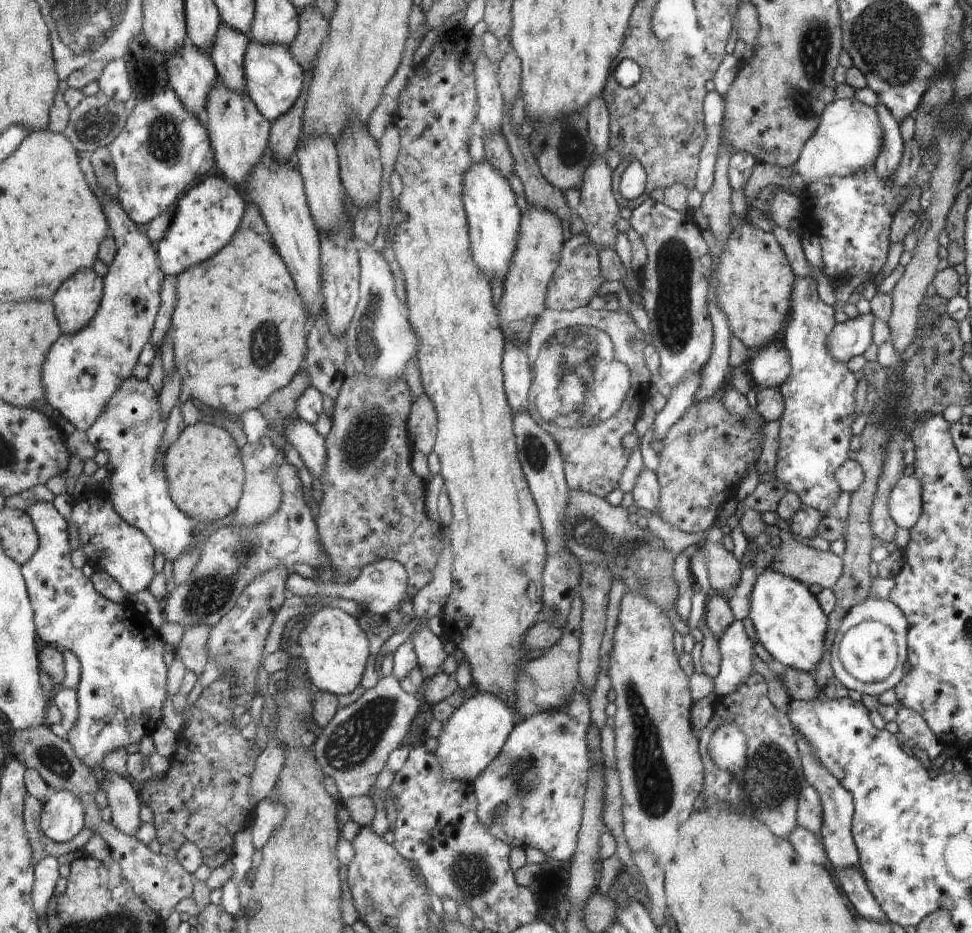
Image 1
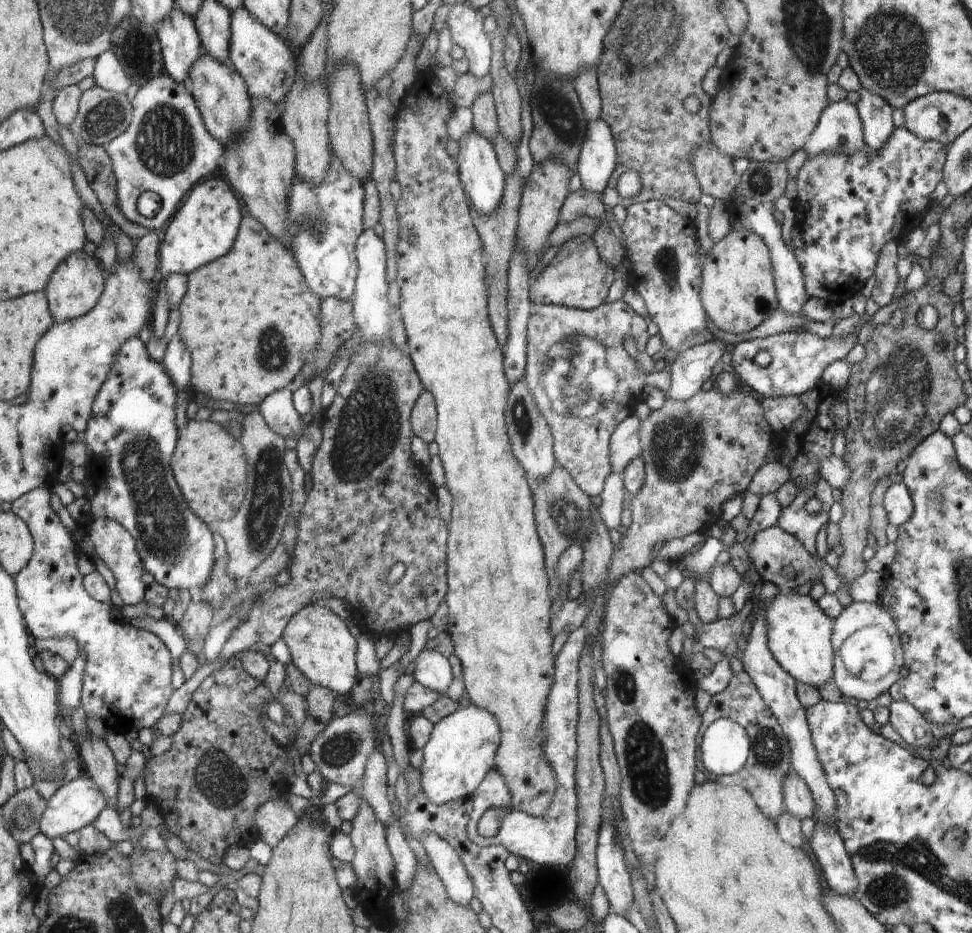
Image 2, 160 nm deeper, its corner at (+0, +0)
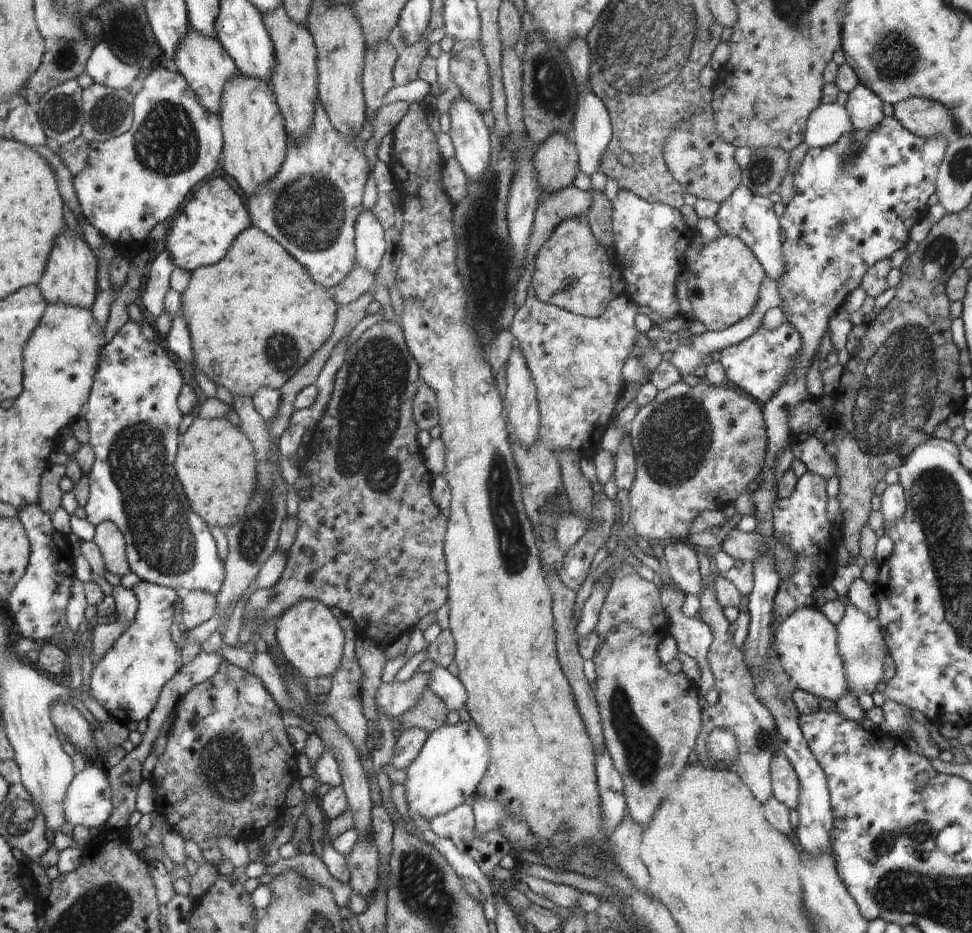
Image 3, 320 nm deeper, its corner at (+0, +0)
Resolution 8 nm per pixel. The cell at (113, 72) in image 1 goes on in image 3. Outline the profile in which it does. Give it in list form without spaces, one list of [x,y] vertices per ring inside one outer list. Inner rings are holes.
[[[94,44],[90,60],[86,64],[88,76],[94,83],[100,83],[113,89],[125,89],[132,84],[138,70],[128,66],[111,50],[109,44]]]

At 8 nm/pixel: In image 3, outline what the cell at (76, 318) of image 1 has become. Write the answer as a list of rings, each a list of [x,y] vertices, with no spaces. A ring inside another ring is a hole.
[[[68,227],[60,235],[60,242],[56,243],[56,250],[52,251],[52,258],[48,258],[48,270],[44,269],[42,280],[35,284],[44,294],[48,303],[64,303],[86,307],[94,303],[96,298],[96,258],[88,244]]]

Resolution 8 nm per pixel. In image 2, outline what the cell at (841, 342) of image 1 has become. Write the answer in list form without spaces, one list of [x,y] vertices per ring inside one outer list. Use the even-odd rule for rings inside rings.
[[[792,331],[735,344],[731,365],[734,368],[736,379],[745,388],[760,397],[800,396],[817,384],[822,371],[828,364],[845,358],[850,349],[856,344],[857,337],[852,333],[843,337],[834,334],[825,339],[808,331]],[[760,350],[766,350],[771,356],[772,360],[768,366],[762,367],[754,361],[754,356]]]

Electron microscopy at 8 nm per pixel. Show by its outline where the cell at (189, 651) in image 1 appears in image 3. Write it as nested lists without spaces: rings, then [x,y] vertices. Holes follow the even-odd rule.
[[[190,591],[182,595],[182,629],[192,630],[215,615],[217,598],[210,593]]]

